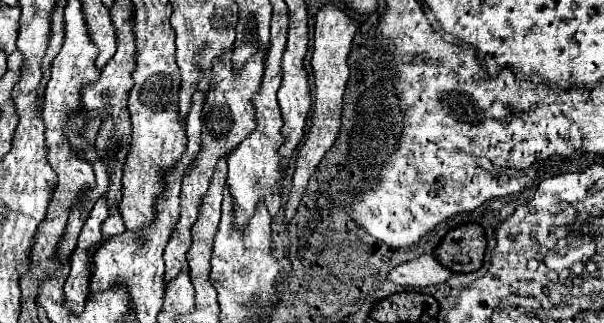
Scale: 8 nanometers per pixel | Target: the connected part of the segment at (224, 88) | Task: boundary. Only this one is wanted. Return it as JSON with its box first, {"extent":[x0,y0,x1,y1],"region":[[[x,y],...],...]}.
{"extent":[163,52,263,282],"region":[[[231,52],[221,56],[215,64],[213,64],[213,88],[209,90],[207,98],[205,98],[205,108],[201,110],[201,120],[203,120],[203,132],[201,132],[201,152],[199,156],[193,160],[193,164],[185,170],[183,176],[183,188],[181,188],[181,218],[177,222],[177,226],[173,228],[173,236],[165,248],[163,260],[165,260],[165,282],[171,282],[173,278],[179,276],[181,270],[187,268],[187,252],[189,252],[189,244],[191,244],[191,228],[197,222],[199,216],[199,206],[201,200],[205,198],[205,192],[209,188],[209,180],[213,178],[215,166],[221,158],[227,158],[227,154],[231,154],[251,132],[253,128],[257,128],[255,124],[255,108],[253,108],[253,96],[255,92],[261,90],[261,78],[263,78],[263,54],[257,52],[255,56],[251,56],[251,60],[245,64],[245,68],[235,76],[231,70]]]}

